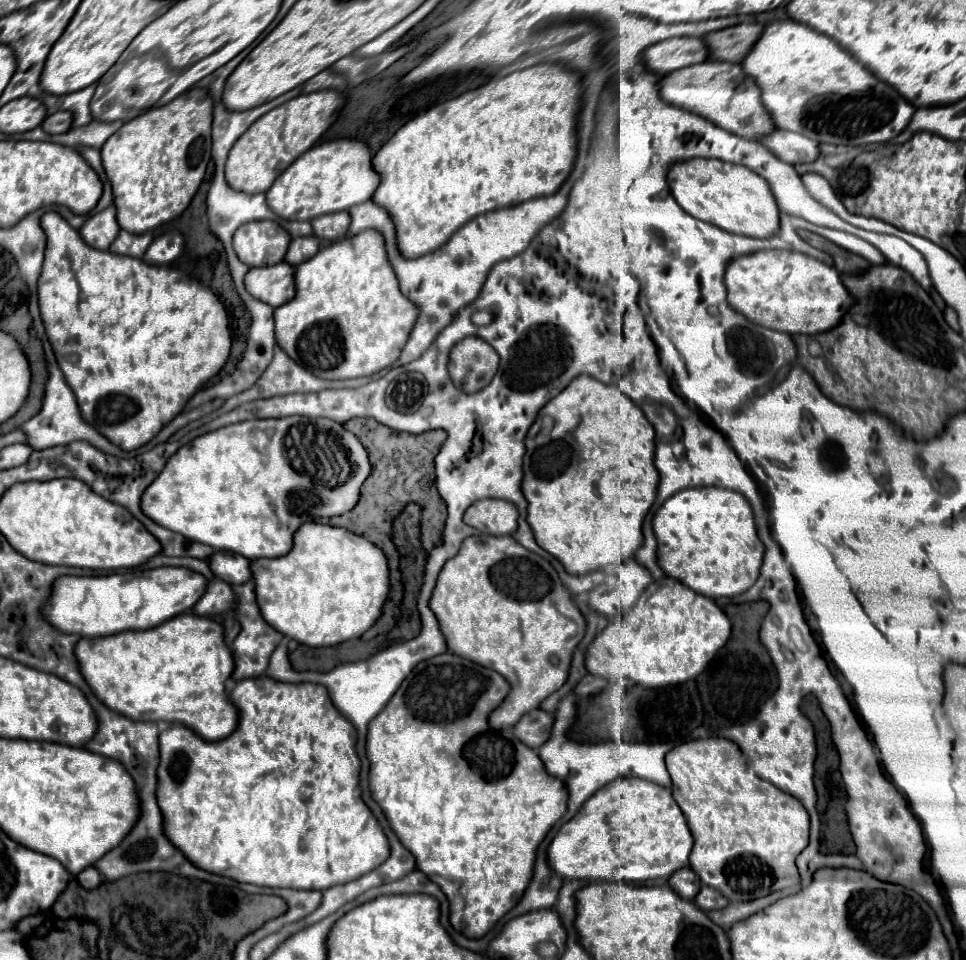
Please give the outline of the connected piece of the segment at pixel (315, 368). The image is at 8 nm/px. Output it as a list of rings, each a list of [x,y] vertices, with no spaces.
[[[362,231],[352,239],[340,239],[320,249],[308,263],[296,267],[296,297],[274,309],[276,343],[304,369],[320,379],[370,377],[394,363],[416,321],[418,307],[398,287],[394,269],[388,263],[384,239],[378,231]]]

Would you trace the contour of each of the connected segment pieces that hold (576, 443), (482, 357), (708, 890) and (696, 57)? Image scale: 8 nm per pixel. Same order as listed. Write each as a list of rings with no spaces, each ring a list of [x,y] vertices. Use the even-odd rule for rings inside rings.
[[[578,375],[576,379],[572,379],[572,383],[564,391],[560,391],[552,401],[548,401],[542,407],[540,415],[538,415],[536,423],[530,427],[526,441],[524,441],[526,443],[526,455],[524,455],[524,479],[522,479],[522,493],[528,501],[528,517],[526,519],[534,531],[536,543],[544,551],[554,555],[570,575],[586,575],[586,573],[602,569],[610,563],[630,559],[636,553],[636,549],[642,545],[642,519],[646,517],[648,509],[652,507],[654,497],[656,497],[656,489],[658,489],[658,471],[654,469],[654,463],[652,463],[652,459],[654,459],[654,429],[652,429],[652,425],[648,423],[644,413],[618,389],[618,385],[600,383],[588,375]],[[540,415],[554,417],[554,427],[548,435],[542,433]]]
[[[468,337],[452,349],[448,371],[456,387],[462,391],[480,391],[492,381],[498,361],[496,351],[488,347],[486,341]]]
[[[704,885],[704,887],[700,889],[700,893],[696,895],[694,903],[696,903],[702,911],[722,909],[722,907],[726,907],[726,905],[728,905],[728,901],[726,901],[720,893],[716,893],[712,887],[706,887],[706,885]]]
[[[698,37],[666,39],[650,45],[644,51],[644,65],[658,75],[666,75],[670,71],[702,63],[706,59],[708,49],[704,47],[704,41]]]

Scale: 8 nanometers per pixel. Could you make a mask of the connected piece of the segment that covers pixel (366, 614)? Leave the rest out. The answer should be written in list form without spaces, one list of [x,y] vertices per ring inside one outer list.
[[[304,523],[294,535],[294,547],[276,559],[250,561],[256,601],[264,621],[284,637],[310,647],[328,647],[360,637],[380,617],[382,603],[388,595],[388,563],[384,553],[342,527]]]

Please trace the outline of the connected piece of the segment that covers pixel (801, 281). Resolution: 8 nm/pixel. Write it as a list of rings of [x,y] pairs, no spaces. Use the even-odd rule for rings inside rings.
[[[766,249],[736,257],[726,269],[724,285],[728,291],[728,305],[734,311],[762,327],[790,335],[830,331],[852,305],[852,297],[834,267],[810,255],[784,249]]]

